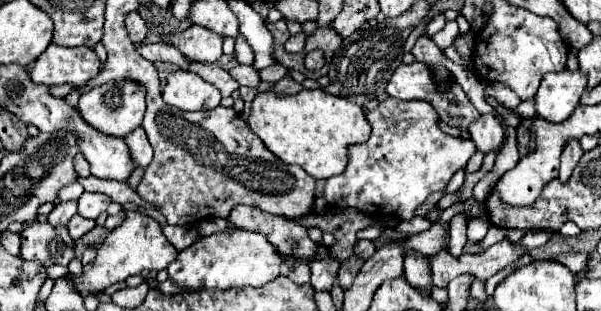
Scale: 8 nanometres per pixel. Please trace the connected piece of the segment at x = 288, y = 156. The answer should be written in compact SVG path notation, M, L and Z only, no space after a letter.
M303 89L297 95L277 95L275 91L257 93L247 125L273 155L285 163L303 167L315 179L329 179L343 173L347 165L347 145L363 143L371 133L361 105L327 95L323 89Z

